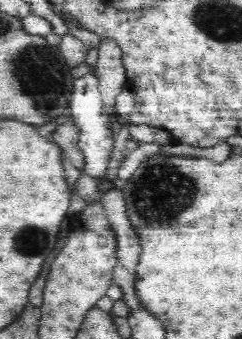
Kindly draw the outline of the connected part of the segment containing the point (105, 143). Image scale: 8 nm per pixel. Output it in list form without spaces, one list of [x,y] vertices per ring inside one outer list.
[[[89,73],[74,80],[68,106],[71,121],[79,128],[79,147],[84,154],[84,174],[103,182],[106,180],[105,172],[113,152],[113,132],[109,115],[104,111],[104,99],[99,88],[99,79],[95,74]]]

